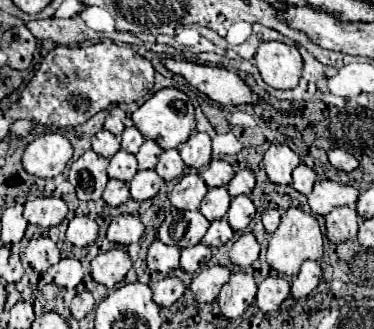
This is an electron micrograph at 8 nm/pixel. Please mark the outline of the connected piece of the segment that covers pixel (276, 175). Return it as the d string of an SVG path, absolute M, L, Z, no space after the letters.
M272 144L264 154L264 168L274 184L290 184L292 172L300 164L300 156L286 144Z

